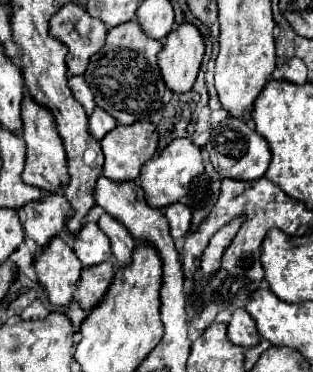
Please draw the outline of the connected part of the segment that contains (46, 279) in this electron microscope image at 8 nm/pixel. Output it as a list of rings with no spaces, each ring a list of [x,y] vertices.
[[[52,239],[50,249],[44,247],[42,255],[34,263],[40,283],[46,287],[48,301],[56,307],[68,307],[76,295],[76,283],[80,279],[82,263],[74,257],[74,251],[64,239]]]

